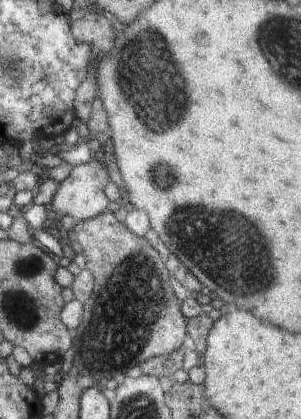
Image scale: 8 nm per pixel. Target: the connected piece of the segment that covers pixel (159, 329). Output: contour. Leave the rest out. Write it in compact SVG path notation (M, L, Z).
M107 210L103 215L98 218L90 220L80 220L77 222L75 229L69 231L67 239L77 241L82 244L84 248L84 254L88 258L88 266L95 275L97 287L95 288L95 295L91 297L91 301L86 303L85 317L83 317L83 323L79 327L75 334L75 345L72 350L73 365L76 372L85 377L92 377L96 384L103 386L109 379L115 379L117 375L121 373L129 373L131 367L139 367L141 363L147 363L151 357L157 357L157 355L171 355L173 351L177 351L183 347L183 339L187 337L187 322L189 318L184 314L182 308L182 301L177 298L177 293L171 285L171 275L169 275L169 269L163 261L163 257L159 255L159 251L145 239L139 239L137 235L127 225L123 225L123 222L117 219L117 215L111 210Z

